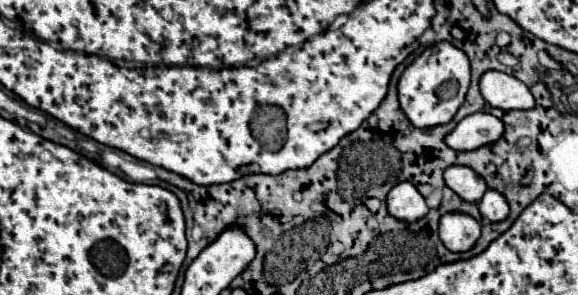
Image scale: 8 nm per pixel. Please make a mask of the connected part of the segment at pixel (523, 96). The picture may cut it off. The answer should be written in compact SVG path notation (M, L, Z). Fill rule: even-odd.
M487 71L481 77L481 95L491 107L499 109L533 109L535 99L529 87L501 71Z

